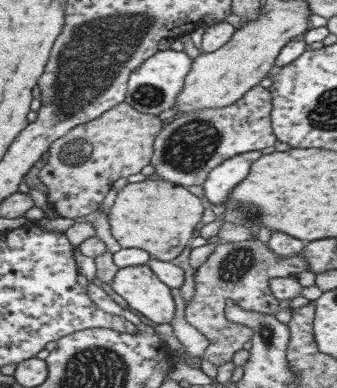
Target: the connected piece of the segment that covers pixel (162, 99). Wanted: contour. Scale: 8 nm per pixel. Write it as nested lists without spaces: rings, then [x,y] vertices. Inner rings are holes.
[[[171,49],[162,50],[150,56],[130,74],[125,102],[143,114],[159,115],[172,109],[178,94],[182,92],[182,86],[184,86],[186,75],[190,72],[192,61],[193,59],[184,51],[175,52]]]

